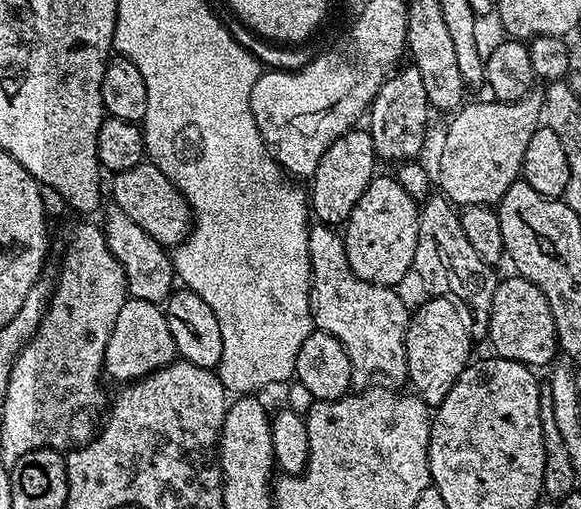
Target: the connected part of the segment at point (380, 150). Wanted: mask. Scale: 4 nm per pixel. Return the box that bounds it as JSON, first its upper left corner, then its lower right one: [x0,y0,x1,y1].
[369,63,429,162]

